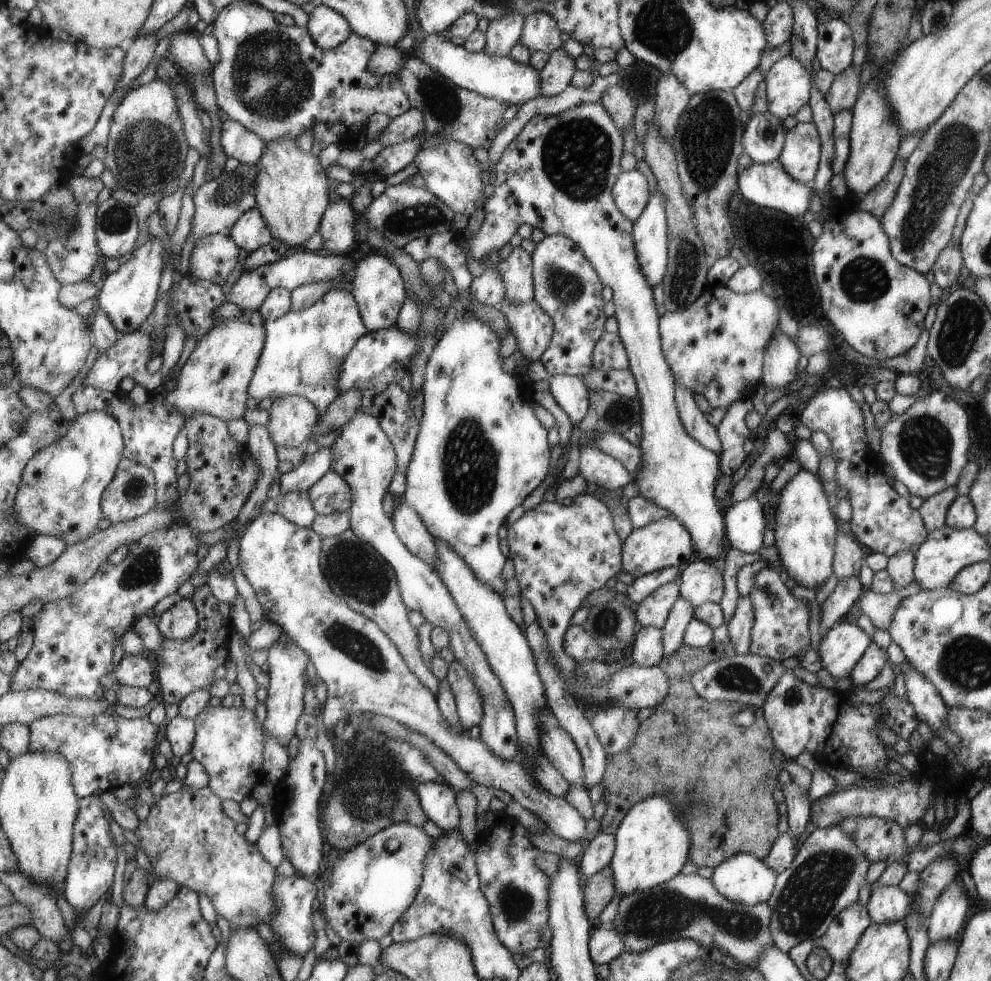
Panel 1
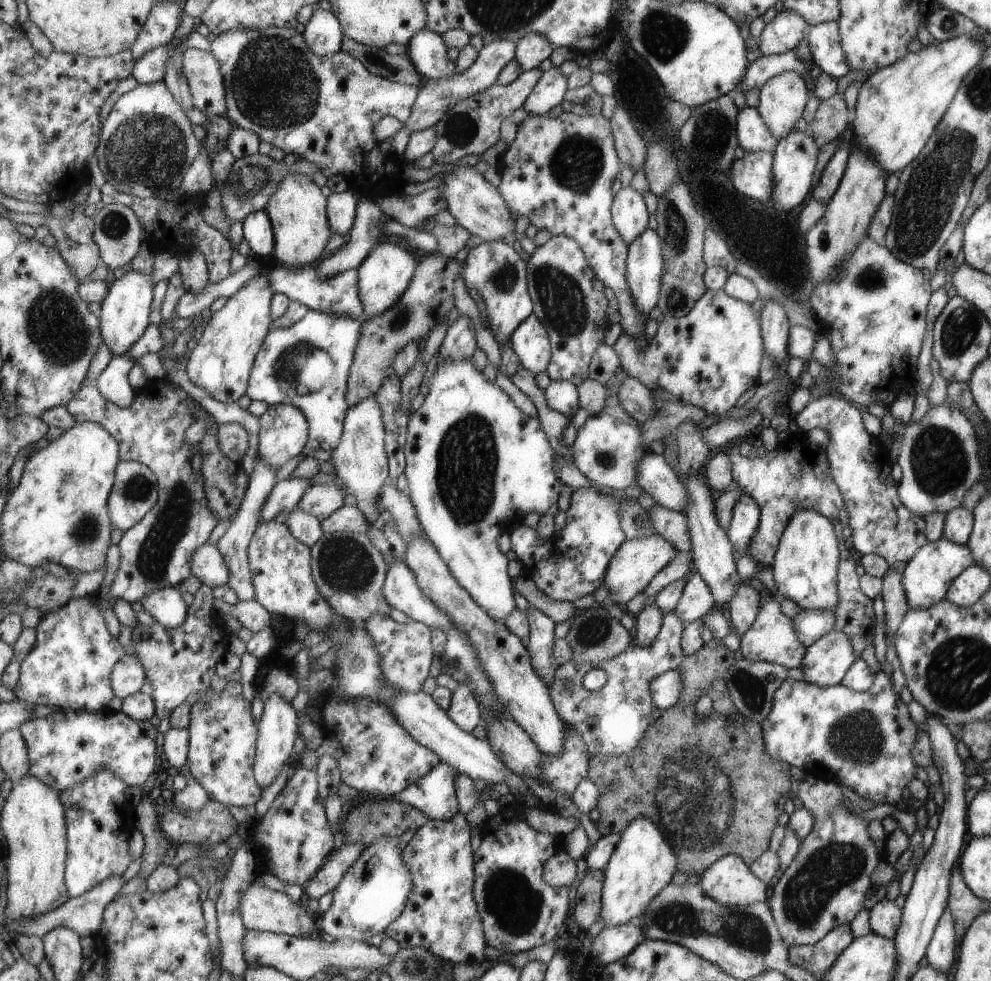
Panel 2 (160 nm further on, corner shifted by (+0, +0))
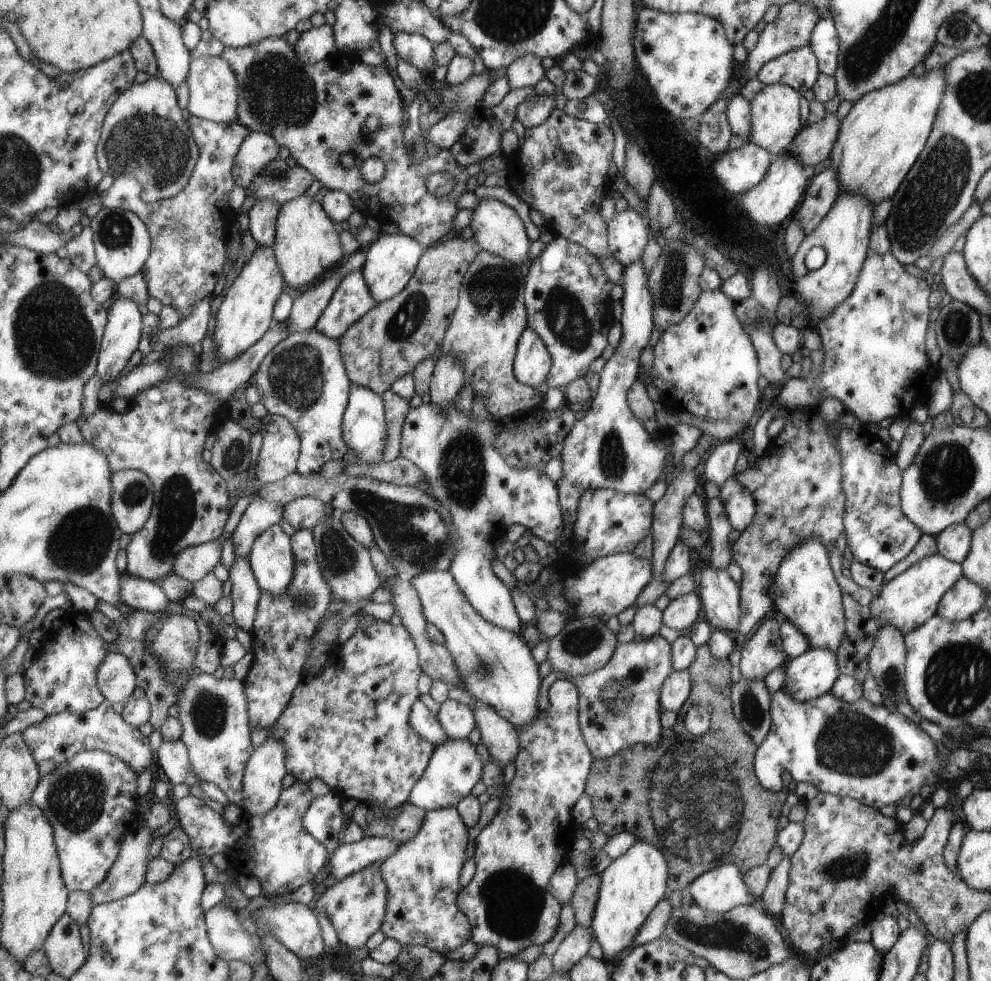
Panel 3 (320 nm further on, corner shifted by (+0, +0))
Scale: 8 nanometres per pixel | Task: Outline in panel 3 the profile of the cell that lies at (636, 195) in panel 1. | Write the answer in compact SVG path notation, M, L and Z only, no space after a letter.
M632 208L614 212L607 228L607 248L611 256L621 262L621 266L629 266L641 258L647 244L647 223Z

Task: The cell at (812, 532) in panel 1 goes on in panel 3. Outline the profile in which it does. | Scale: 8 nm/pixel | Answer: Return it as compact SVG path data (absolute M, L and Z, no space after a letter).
M811 536L797 546L793 546L781 562L777 572L775 572L774 581L771 584L770 591L773 593L775 609L785 618L785 621L791 622L795 628L799 628L801 634L805 634L805 640L813 648L827 648L831 652L836 652L843 639L845 631L845 614L842 610L842 593L837 586L833 572L827 560L827 546L819 536Z

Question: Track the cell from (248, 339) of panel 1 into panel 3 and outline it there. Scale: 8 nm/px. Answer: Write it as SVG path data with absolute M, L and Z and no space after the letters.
M267 246L258 247L228 289L217 313L217 322L215 322L215 330L211 337L212 341L210 345L213 345L216 349L219 367L227 364L227 362L231 362L231 360L237 360L239 356L243 356L245 350L249 350L251 346L263 339L263 336L265 336L275 322L275 306L278 304L279 298L283 295L286 286L283 270L279 266L274 248L267 248Z

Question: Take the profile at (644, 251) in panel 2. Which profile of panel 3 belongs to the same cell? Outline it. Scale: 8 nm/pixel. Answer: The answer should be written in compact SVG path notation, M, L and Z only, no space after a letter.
M641 258L625 266L622 271L623 296L621 297L621 338L613 355L607 360L599 374L597 389L589 409L571 428L561 452L561 478L558 486L558 504L563 512L563 522L573 524L577 499L585 488L612 489L622 494L643 495L661 476L665 456L673 452L671 436L652 439L630 412L626 393L637 379L637 363L641 351L648 344L654 328L651 292L647 288L649 275L642 267Z

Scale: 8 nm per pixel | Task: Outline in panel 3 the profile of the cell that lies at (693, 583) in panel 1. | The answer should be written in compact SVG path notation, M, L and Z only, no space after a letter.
M697 591L687 592L684 596L670 600L662 612L662 624L687 633L699 616L699 610L701 610L701 598Z

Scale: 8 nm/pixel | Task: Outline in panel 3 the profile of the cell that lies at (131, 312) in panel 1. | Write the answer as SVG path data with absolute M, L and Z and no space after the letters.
M118 295L118 298L108 311L109 323L104 333L97 369L99 376L105 380L106 384L115 381L115 378L119 378L119 374L127 368L129 360L139 348L141 334L145 332L144 308L139 302L135 302L133 298L129 298L129 296L125 298L125 296Z

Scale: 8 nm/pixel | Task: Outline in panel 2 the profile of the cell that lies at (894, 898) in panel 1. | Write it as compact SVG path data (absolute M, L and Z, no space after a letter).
M883 898L875 903L868 912L871 931L884 938L894 938L902 920L902 910L899 910L895 900Z

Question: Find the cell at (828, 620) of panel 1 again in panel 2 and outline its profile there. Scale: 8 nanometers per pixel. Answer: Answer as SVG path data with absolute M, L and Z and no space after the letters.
M802 610L797 612L791 619L795 631L798 633L798 640L809 647L816 642L823 634L830 632L835 624L835 614L831 610Z

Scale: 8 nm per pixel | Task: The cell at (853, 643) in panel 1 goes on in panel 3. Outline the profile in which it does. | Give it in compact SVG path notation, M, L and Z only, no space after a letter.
M813 646L791 659L784 669L785 680L781 688L797 702L812 700L829 692L841 674L836 652Z

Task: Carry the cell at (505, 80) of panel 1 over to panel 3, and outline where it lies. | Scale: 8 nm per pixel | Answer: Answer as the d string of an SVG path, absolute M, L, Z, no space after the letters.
M397 32L394 34L394 48L401 59L423 74L432 72L436 68L434 48L425 36L416 33Z

